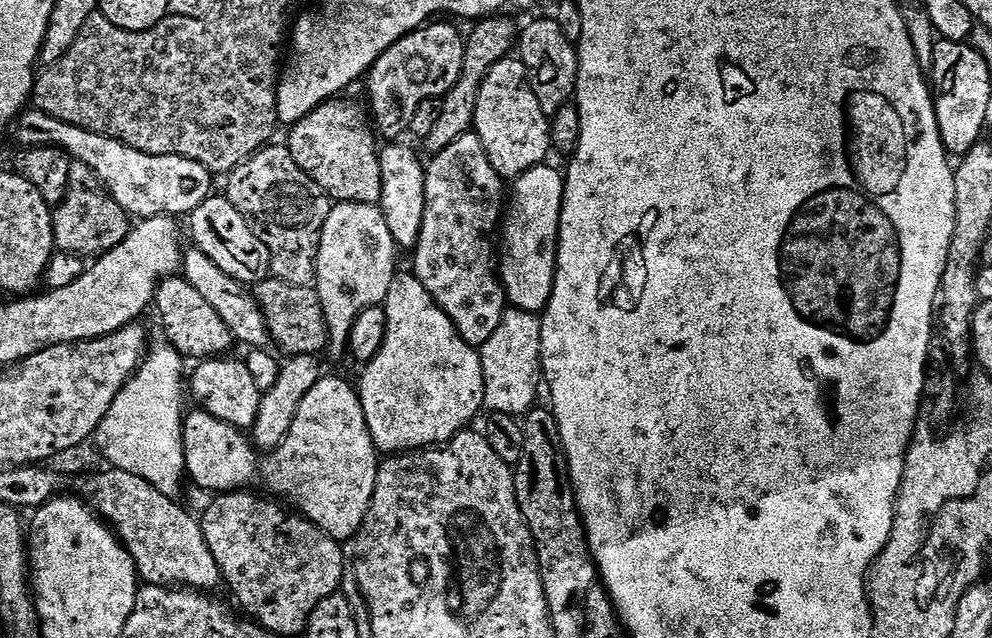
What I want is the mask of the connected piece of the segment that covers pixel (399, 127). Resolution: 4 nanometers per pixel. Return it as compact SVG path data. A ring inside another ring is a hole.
M432 22L425 25L415 32L394 45L389 51L384 51L382 55L376 59L366 81L368 80L368 94L370 96L370 116L373 120L373 131L377 137L385 143L395 143L399 141L407 126L408 122L417 114L418 104L424 100L432 98L441 99L449 94L456 87L457 82L464 73L465 60L465 39L450 24L436 24L440 22Z

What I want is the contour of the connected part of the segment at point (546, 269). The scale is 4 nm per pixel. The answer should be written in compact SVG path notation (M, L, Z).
M543 164L515 177L514 190L502 218L498 272L507 301L526 310L543 311L556 285L556 245L566 180L563 173Z

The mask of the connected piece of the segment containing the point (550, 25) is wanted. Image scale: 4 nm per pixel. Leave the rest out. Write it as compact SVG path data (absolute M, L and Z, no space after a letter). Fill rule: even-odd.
M555 19L536 20L525 28L523 25L518 36L518 56L528 67L531 83L545 112L555 114L559 108L565 107L573 99L576 75L580 69L578 52L573 41L568 39L568 35L560 29Z

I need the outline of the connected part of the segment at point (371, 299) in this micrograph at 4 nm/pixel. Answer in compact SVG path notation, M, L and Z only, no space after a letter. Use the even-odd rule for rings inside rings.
M343 201L335 203L323 219L321 242L316 257L314 290L320 299L324 322L328 325L327 353L340 361L351 339L352 325L368 308L387 300L397 275L398 245L388 224L381 224L384 211L374 204Z

